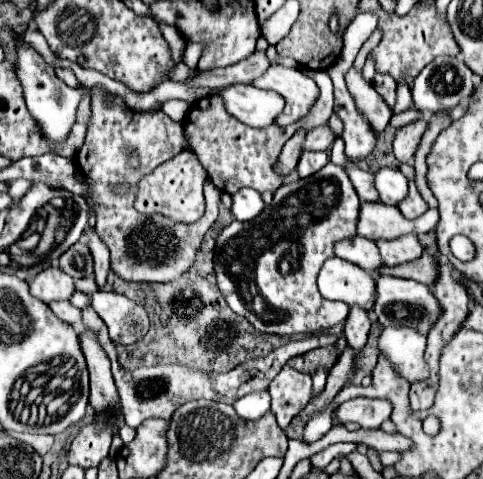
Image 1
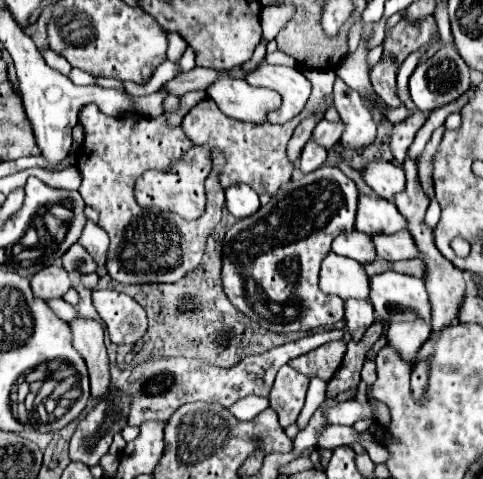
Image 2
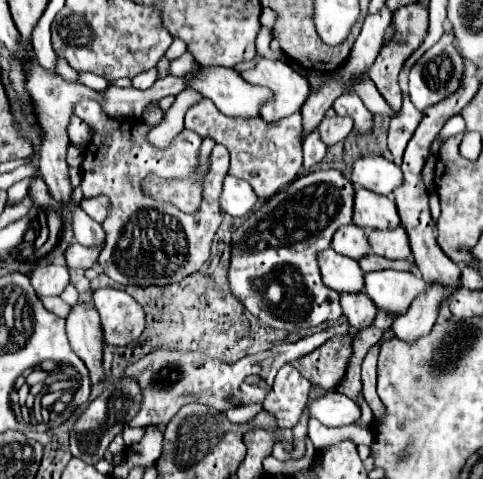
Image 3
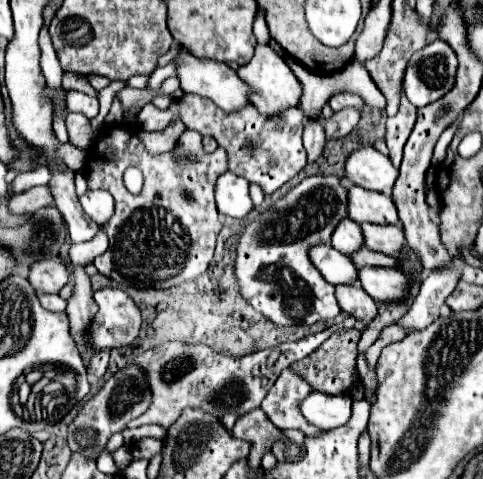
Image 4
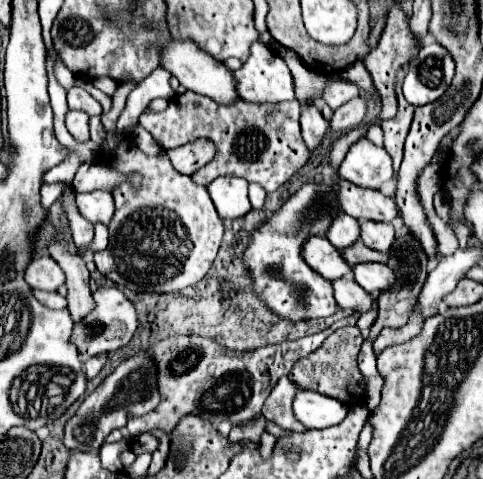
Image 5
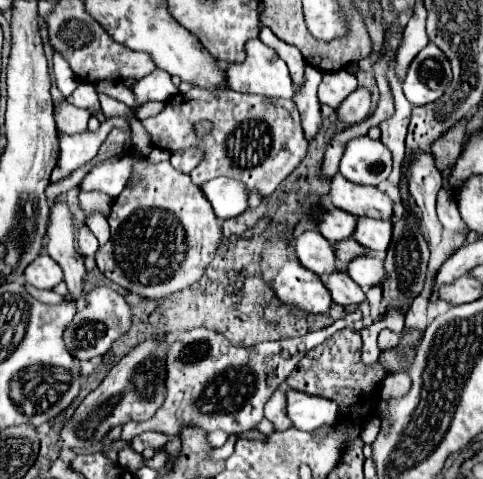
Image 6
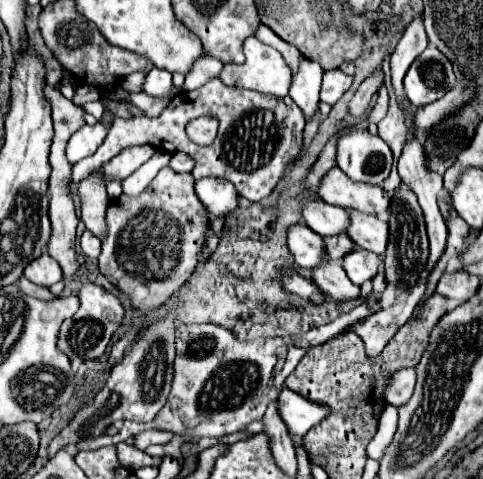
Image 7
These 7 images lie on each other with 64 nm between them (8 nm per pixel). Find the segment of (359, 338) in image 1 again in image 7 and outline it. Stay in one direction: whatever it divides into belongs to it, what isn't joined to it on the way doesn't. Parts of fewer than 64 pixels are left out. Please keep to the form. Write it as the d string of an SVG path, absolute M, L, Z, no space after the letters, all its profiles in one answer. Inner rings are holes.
M328 260L320 268L316 268L316 272L312 272L312 280L316 280L316 284L320 284L324 294L328 294L330 298L334 298L338 302L354 300L360 296L360 286L352 284L350 278L346 276L344 268L334 260Z

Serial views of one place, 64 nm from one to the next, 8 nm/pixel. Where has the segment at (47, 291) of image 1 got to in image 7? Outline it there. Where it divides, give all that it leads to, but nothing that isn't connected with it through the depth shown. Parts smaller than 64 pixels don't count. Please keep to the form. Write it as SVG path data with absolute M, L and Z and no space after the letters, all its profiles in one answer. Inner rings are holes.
M42 254L40 258L32 260L26 268L24 268L24 276L44 288L50 288L52 284L62 280L62 268L58 266L56 260L52 260L48 254Z

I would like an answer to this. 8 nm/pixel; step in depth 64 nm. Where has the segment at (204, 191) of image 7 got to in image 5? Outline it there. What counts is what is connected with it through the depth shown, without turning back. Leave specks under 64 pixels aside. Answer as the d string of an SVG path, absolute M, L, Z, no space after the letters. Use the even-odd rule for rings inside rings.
M218 176L208 184L212 202L220 214L220 218L242 218L252 206L248 200L248 182L238 176Z

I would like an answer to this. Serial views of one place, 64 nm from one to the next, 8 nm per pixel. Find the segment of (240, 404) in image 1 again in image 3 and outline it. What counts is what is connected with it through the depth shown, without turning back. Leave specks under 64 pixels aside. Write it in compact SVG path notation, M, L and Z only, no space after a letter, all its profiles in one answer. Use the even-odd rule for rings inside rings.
M258 402L258 404L242 404L242 406L236 406L236 408L230 408L226 412L226 416L230 420L234 420L236 424L242 424L242 422L250 422L260 410L262 410L262 402Z

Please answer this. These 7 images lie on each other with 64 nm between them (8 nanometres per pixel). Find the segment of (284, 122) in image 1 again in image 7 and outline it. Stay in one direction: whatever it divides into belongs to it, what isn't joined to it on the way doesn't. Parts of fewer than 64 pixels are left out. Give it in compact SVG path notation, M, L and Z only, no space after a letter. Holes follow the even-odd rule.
M250 36L244 40L244 64L226 64L220 80L226 86L256 90L262 94L284 98L292 82L292 74L280 52Z

